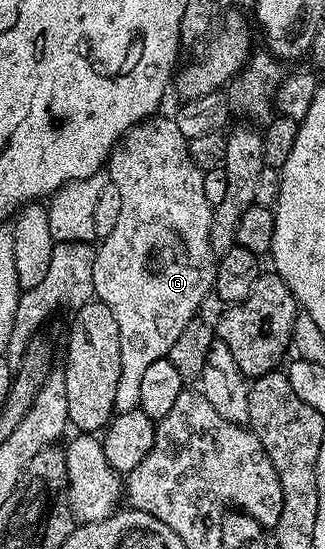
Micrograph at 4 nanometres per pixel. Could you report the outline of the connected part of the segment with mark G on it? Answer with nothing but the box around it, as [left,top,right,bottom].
[93,116,218,413]

